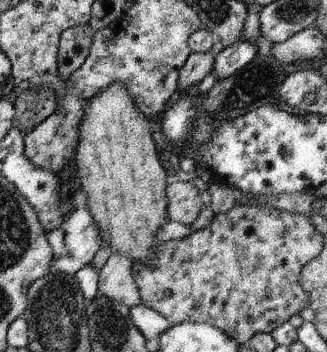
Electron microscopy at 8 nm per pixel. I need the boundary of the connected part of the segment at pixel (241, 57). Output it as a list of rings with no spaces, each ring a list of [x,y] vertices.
[[[260,36],[256,45],[241,39],[240,42],[224,47],[215,57],[214,74],[218,81],[230,78],[243,69],[256,56],[258,46],[265,39]]]

